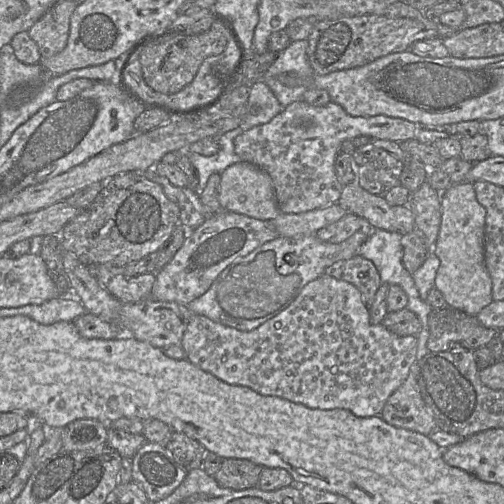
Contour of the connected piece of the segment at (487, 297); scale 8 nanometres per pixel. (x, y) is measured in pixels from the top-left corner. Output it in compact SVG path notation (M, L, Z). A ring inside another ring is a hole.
M473 183L451 184L441 195L441 224L432 251L440 260L435 277L435 288L444 296L446 305L476 316L492 299L492 279L484 260L486 209L478 202Z

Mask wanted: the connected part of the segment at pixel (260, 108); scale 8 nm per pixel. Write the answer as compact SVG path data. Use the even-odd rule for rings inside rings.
M260 80L250 88L246 114L241 121L240 128L246 131L255 126L266 124L282 110L283 107L274 93Z

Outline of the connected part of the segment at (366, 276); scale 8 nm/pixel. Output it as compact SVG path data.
M359 255L335 262L325 269L324 275L346 281L357 287L367 307L372 305L376 292L382 284L375 265Z

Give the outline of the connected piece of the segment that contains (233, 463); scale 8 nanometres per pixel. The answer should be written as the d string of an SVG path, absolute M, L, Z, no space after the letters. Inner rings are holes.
M224 458L213 477L222 487L244 490L256 487L262 469L261 465L248 459Z

